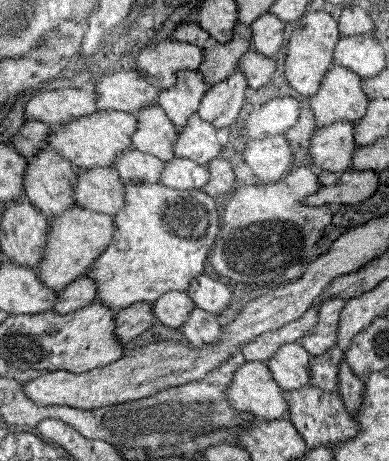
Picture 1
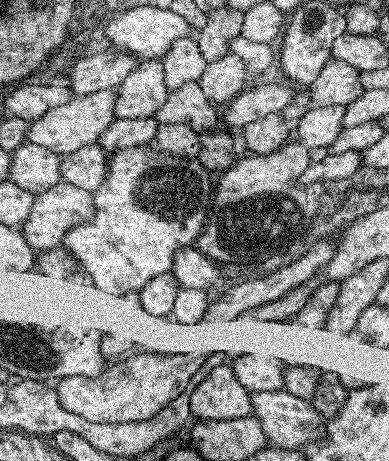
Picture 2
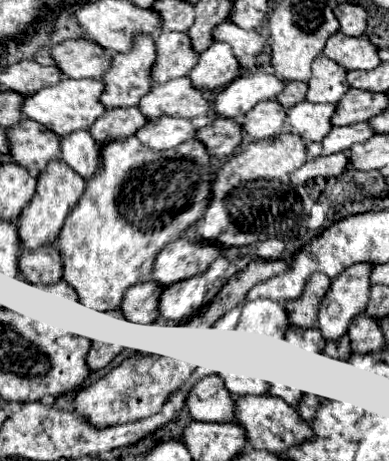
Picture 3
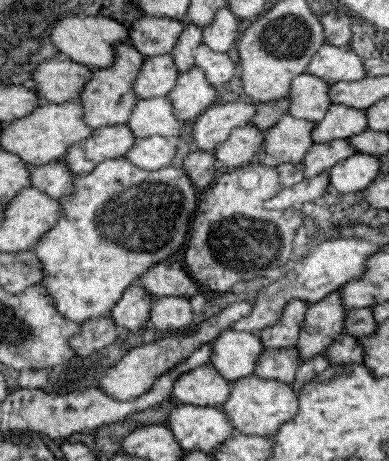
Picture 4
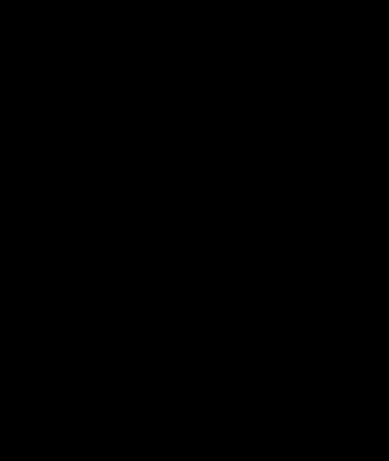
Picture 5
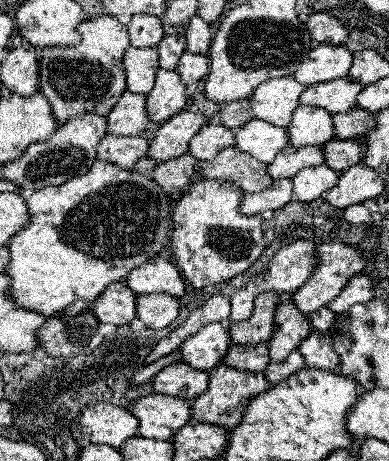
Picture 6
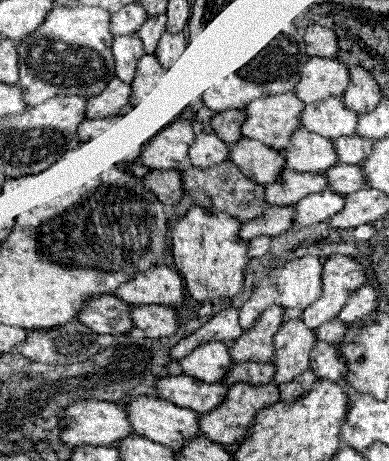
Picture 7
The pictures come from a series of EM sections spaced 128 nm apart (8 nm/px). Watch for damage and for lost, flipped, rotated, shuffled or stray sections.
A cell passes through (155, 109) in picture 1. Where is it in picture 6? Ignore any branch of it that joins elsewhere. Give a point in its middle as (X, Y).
(89, 78)

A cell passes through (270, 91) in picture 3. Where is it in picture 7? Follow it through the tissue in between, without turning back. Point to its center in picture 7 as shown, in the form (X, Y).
(168, 149)

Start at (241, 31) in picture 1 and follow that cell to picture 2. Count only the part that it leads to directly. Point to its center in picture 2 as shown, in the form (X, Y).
(222, 26)

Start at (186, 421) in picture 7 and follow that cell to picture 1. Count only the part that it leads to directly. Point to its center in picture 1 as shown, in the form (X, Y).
(269, 444)

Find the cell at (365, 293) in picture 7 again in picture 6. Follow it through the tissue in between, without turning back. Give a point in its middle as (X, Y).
(360, 290)

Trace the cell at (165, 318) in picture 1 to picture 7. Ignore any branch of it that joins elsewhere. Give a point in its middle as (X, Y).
(107, 318)

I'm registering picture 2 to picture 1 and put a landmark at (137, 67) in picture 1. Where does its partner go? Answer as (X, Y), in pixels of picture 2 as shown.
(137, 44)

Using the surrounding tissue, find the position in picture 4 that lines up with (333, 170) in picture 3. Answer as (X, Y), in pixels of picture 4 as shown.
(326, 191)

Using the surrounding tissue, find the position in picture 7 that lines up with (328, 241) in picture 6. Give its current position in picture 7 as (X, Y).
(351, 258)

